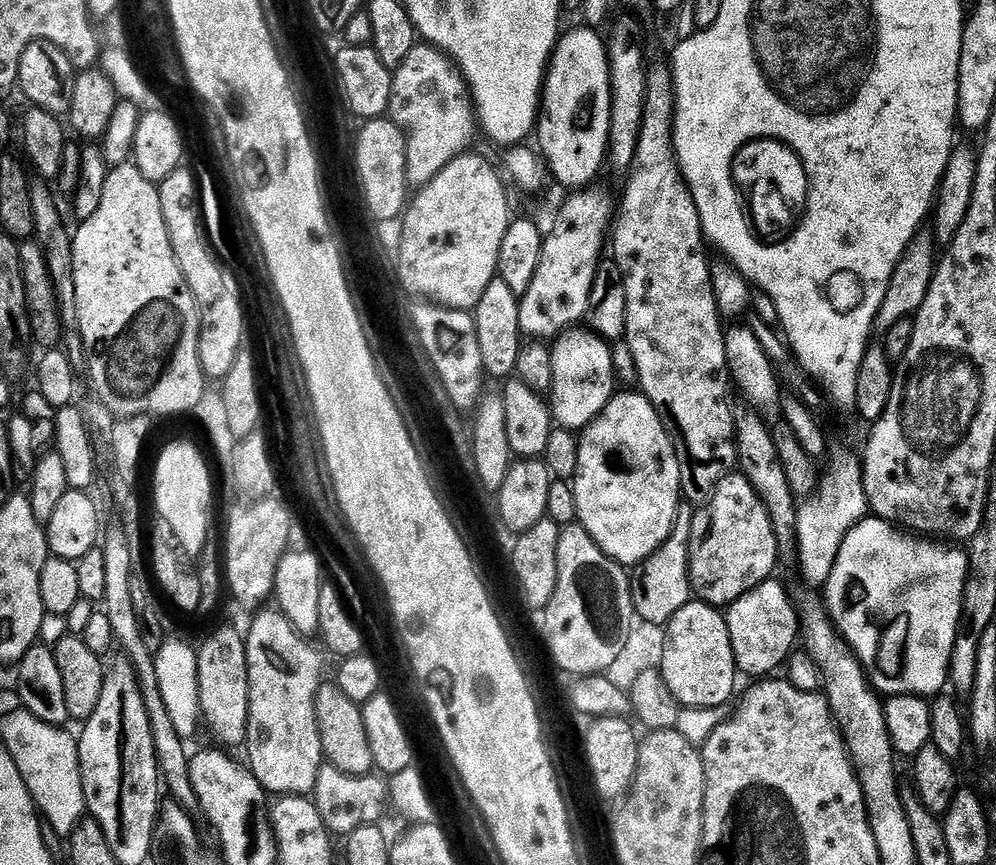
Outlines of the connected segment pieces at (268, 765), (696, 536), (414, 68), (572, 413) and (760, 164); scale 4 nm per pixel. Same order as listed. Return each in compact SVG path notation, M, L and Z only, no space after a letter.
M282 614L257 615L252 629L247 629L248 646L248 748L247 767L269 794L308 796L315 793L321 764L325 763L322 738L316 721L316 695L322 683L320 656L307 644L305 637Z
M729 474L708 503L695 509L690 530L690 582L695 599L713 606L732 604L773 575L778 545L770 514L743 474Z
M427 42L417 43L416 48L410 50L410 54L406 54L406 62L402 62L402 66L393 71L392 93L390 94L390 102L388 103L388 112L390 113L391 120L404 131L404 136L408 139L408 145L406 146L406 174L408 175L409 185L416 190L427 186L428 183L430 183L446 165L456 159L456 157L465 155L465 153L471 149L468 147L471 146L472 139L475 138L476 132L478 136L478 115L474 107L474 101L468 86L468 81L464 79L464 73L460 71L451 56L441 52L439 48Z
M576 326L556 337L551 345L554 358L554 382L550 407L555 423L561 428L583 430L602 414L614 395L612 350L609 341L584 326Z
M751 140L732 164L732 179L748 203L752 224L761 241L772 242L795 232L808 203L808 169L793 148L781 140Z

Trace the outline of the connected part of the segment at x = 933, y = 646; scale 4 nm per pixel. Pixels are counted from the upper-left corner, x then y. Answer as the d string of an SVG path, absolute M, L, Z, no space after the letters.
M869 515L867 518L859 520L850 530L850 534L846 534L846 538L842 542L842 550L838 550L834 570L828 574L826 603L833 620L840 632L843 633L844 639L848 641L856 657L864 665L871 679L872 687L876 689L877 693L883 694L885 697L922 696L932 698L945 691L950 680L948 667L952 661L954 642L956 635L960 632L964 614L964 591L968 585L968 569L968 554L963 547L949 546L947 543L937 542L935 539L925 538L923 535L913 534L908 530L901 530L897 525L891 524L890 521L881 520L879 516Z

